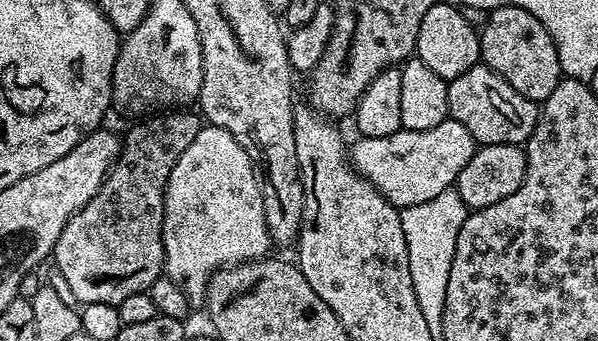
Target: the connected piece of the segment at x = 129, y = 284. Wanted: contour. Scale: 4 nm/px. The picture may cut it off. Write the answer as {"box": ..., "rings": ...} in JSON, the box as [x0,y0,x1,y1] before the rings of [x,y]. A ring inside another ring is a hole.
{"box":[52,110,203,305],"rings":[[[161,110],[156,114],[138,119],[129,133],[124,133],[121,154],[113,163],[101,188],[63,226],[59,242],[53,247],[52,263],[57,263],[57,272],[63,283],[69,287],[68,295],[82,305],[91,302],[107,302],[118,305],[131,294],[148,293],[149,287],[163,276],[165,270],[165,251],[163,250],[163,202],[167,178],[183,150],[195,142],[195,134],[203,126],[203,120],[193,110]]]}

